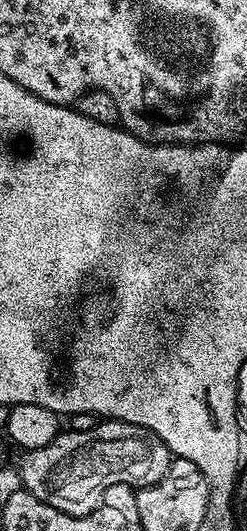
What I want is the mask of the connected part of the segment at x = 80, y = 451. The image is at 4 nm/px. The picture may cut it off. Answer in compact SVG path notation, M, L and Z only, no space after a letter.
M116 419L96 423L99 423L96 427L87 427L84 431L64 430L53 441L49 441L49 445L41 445L41 449L26 452L19 463L19 475L23 478L22 490L45 501L45 505L53 505L53 509L61 509L61 513L87 515L99 507L105 489L113 485L127 483L131 488L138 489L153 485L165 477L173 456L171 450L152 431Z

